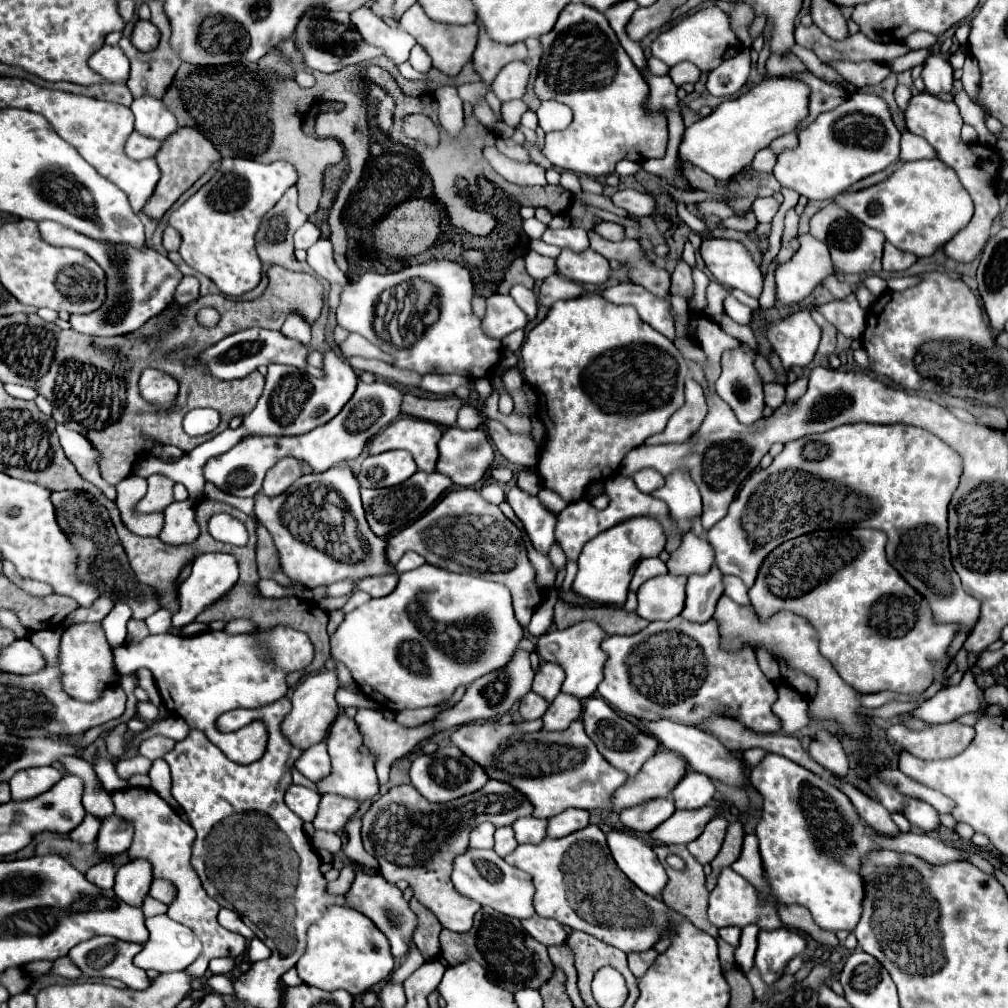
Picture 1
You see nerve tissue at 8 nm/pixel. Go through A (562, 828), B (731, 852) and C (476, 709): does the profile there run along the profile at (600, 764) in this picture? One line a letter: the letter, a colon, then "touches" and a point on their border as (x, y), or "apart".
A: touches (565, 810)
B: apart
C: touches (473, 722)

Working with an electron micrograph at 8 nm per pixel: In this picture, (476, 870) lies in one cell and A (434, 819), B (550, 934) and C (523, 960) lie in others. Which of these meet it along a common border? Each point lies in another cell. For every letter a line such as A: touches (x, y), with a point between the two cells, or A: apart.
A: touches (454, 885)
B: touches (528, 918)
C: touches (501, 912)

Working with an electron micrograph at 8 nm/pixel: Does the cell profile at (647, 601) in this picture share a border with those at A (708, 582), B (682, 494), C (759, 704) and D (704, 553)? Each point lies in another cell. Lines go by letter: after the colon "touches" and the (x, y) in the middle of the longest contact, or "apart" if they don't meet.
A: touches (684, 596)
B: apart
C: touches (664, 620)
D: touches (677, 575)

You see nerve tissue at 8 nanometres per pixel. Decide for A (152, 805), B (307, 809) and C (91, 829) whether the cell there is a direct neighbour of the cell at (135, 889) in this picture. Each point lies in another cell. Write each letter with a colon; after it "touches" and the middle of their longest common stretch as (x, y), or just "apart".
A: touches (148, 862)
B: apart
C: apart

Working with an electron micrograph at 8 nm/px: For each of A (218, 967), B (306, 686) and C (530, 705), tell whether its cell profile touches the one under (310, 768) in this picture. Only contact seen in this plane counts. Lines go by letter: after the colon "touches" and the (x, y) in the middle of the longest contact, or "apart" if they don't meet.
A: apart
B: touches (313, 744)
C: apart

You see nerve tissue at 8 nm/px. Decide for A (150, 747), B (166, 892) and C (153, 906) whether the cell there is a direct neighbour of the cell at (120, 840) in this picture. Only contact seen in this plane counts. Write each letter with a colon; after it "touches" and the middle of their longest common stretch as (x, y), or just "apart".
A: apart
B: apart
C: apart

